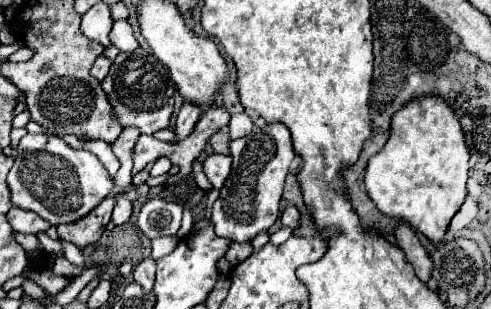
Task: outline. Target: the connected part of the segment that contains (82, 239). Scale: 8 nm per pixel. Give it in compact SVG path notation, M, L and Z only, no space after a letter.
M111 194L109 198L105 198L105 202L101 202L101 206L97 206L97 210L93 210L93 214L85 214L85 218L81 218L81 222L69 222L69 224L57 226L59 238L73 242L79 248L97 242L111 218L111 210L113 210L115 202L117 202L117 196Z

